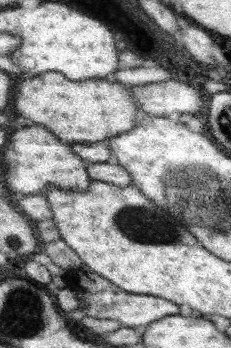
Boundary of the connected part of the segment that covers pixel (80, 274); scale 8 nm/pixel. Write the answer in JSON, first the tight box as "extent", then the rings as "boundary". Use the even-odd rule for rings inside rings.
{"extent":[65,266,179,328],"boundary":[[[85,266],[67,270],[65,280],[66,287],[79,294],[79,309],[83,310],[87,316],[93,316],[93,318],[117,320],[123,327],[138,328],[139,326],[147,327],[152,325],[152,322],[160,321],[168,316],[179,315],[179,305],[177,303],[153,295],[131,294],[129,291],[121,290],[121,287],[115,286],[101,275],[85,268]]]}

